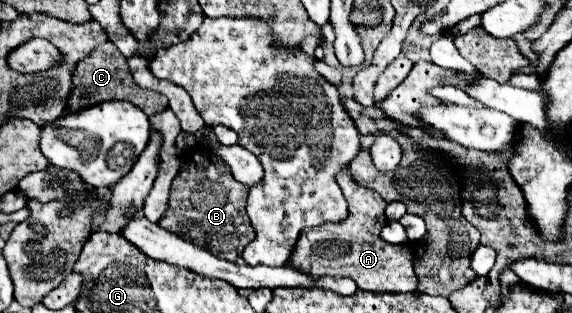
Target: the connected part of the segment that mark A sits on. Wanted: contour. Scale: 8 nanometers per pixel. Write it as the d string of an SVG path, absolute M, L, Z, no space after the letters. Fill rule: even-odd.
M344 168L338 180L350 208L350 216L338 224L322 224L320 228L304 230L296 244L296 260L292 266L310 276L348 276L356 280L358 288L370 292L414 292L414 250L412 246L394 246L380 238L380 230L388 222L384 208L386 202L378 192L354 184L350 170Z

